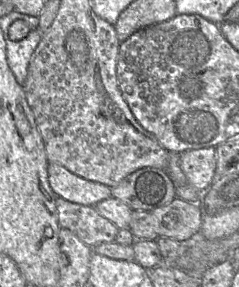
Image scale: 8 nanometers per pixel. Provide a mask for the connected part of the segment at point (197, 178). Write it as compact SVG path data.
M216 147L191 149L180 153L180 166L187 182L205 192L214 182Z

